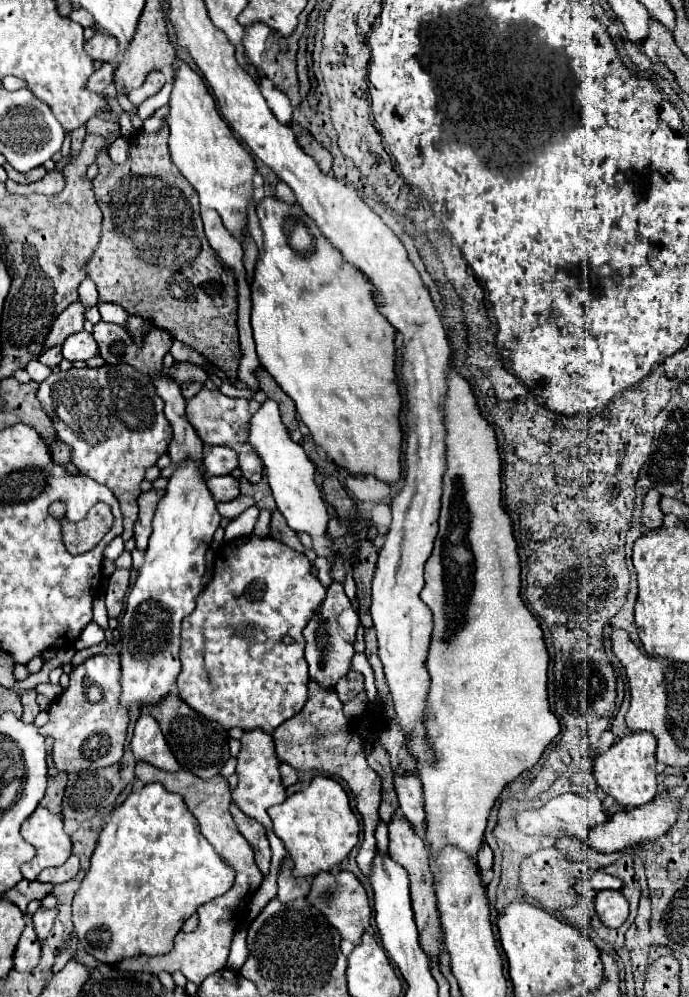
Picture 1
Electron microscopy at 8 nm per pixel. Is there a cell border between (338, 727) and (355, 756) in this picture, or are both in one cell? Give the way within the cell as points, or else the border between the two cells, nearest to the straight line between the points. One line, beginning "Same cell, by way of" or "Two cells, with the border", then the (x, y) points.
Same cell, by way of (343, 760)

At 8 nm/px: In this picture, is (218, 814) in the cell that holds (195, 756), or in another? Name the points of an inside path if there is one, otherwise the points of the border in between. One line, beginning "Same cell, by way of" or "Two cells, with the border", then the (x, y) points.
Two cells, with the border (181, 769), (190, 771), (191, 773), (194, 773), (197, 777), (200, 777), (201, 779), (210, 779), (211, 777), (220, 774)

